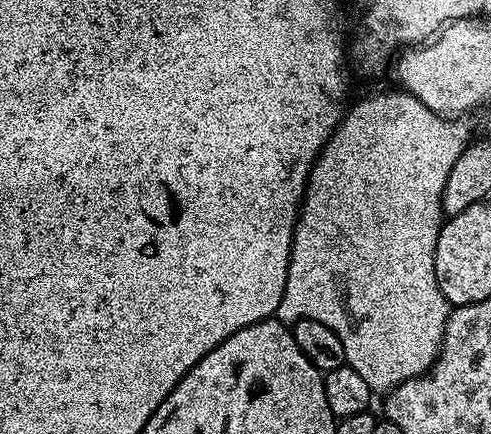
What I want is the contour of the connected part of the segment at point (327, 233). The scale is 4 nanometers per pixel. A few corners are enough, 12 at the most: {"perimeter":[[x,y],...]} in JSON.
{"perimeter":[[352,103],[318,156],[276,312],[375,392],[433,367],[465,120]]}

